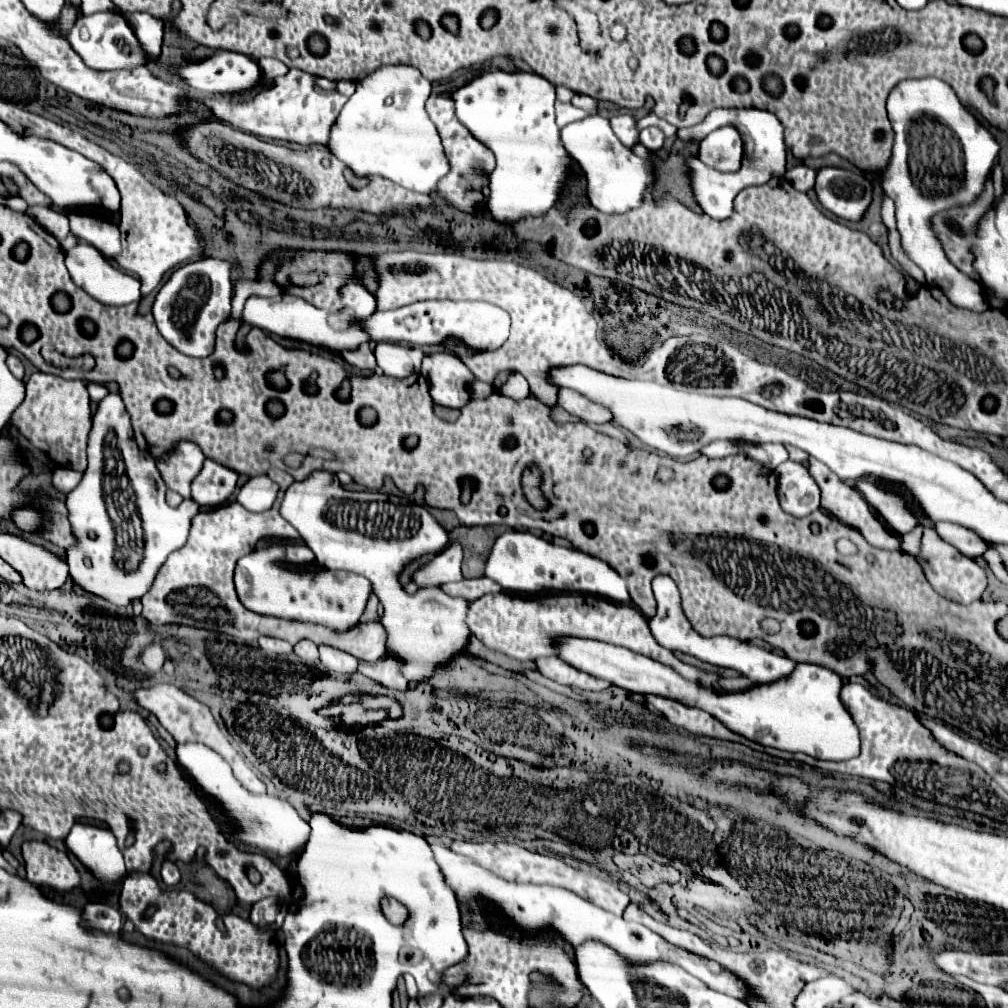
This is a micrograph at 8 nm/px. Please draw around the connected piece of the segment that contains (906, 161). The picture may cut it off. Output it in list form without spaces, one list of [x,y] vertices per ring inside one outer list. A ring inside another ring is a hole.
[[[938,78],[902,80],[890,92],[886,108],[894,130],[892,156],[886,168],[868,170],[864,176],[870,182],[878,180],[884,194],[894,200],[902,248],[906,256],[924,270],[928,284],[942,288],[954,306],[982,312],[990,308],[984,288],[950,264],[930,230],[930,218],[940,210],[970,204],[982,192],[986,174],[1000,152],[1000,144],[994,134],[962,106],[956,92]]]

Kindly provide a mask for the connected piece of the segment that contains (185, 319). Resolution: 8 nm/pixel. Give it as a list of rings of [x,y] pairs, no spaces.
[[[202,258],[196,262],[190,262],[182,268],[178,268],[170,280],[160,288],[160,292],[156,294],[154,306],[152,306],[152,314],[154,320],[158,324],[160,334],[182,354],[186,356],[194,356],[194,358],[204,358],[208,354],[212,354],[214,350],[214,332],[218,328],[220,322],[224,322],[230,316],[230,298],[232,298],[232,274],[234,264],[228,260],[216,260],[216,258]]]

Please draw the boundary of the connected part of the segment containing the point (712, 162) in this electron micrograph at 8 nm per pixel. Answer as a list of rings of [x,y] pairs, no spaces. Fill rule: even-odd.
[[[724,126],[710,132],[698,150],[698,158],[720,172],[736,172],[742,160],[742,138],[736,128]]]

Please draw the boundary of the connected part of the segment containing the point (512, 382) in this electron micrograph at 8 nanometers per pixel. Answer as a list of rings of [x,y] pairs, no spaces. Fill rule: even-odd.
[[[512,372],[512,374],[510,374],[508,382],[502,386],[502,390],[500,390],[500,392],[502,392],[504,396],[510,396],[510,398],[514,398],[514,400],[526,398],[526,396],[530,394],[526,378],[524,378],[522,374],[518,374],[518,372]]]

